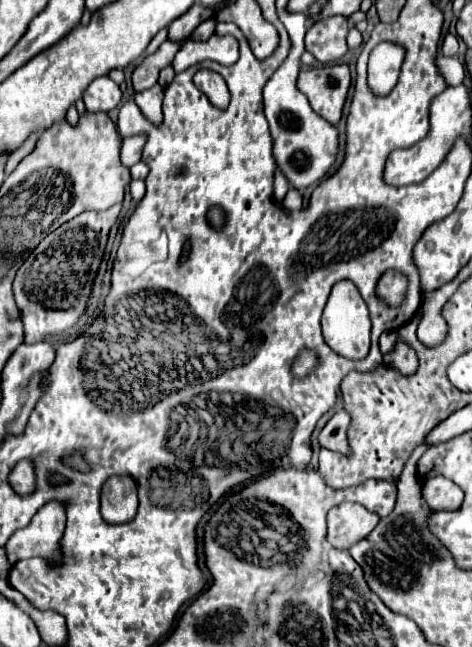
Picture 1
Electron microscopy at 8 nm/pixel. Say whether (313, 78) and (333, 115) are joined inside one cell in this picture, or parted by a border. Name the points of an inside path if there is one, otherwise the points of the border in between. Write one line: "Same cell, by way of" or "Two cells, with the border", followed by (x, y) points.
Same cell, by way of (325, 95)

